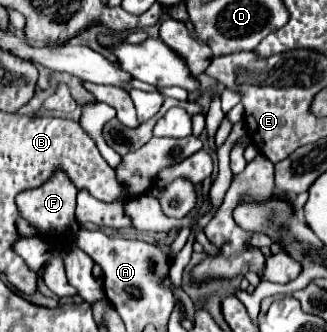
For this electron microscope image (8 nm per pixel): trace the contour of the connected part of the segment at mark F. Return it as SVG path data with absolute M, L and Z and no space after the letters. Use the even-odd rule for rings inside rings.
M58 169L46 183L42 183L40 187L28 189L18 193L16 197L16 205L18 211L22 213L22 217L26 221L30 221L32 225L38 227L38 231L46 233L46 235L66 235L74 229L78 229L78 223L74 221L74 209L76 209L76 187L70 181L70 177L66 177L62 173L62 169Z

